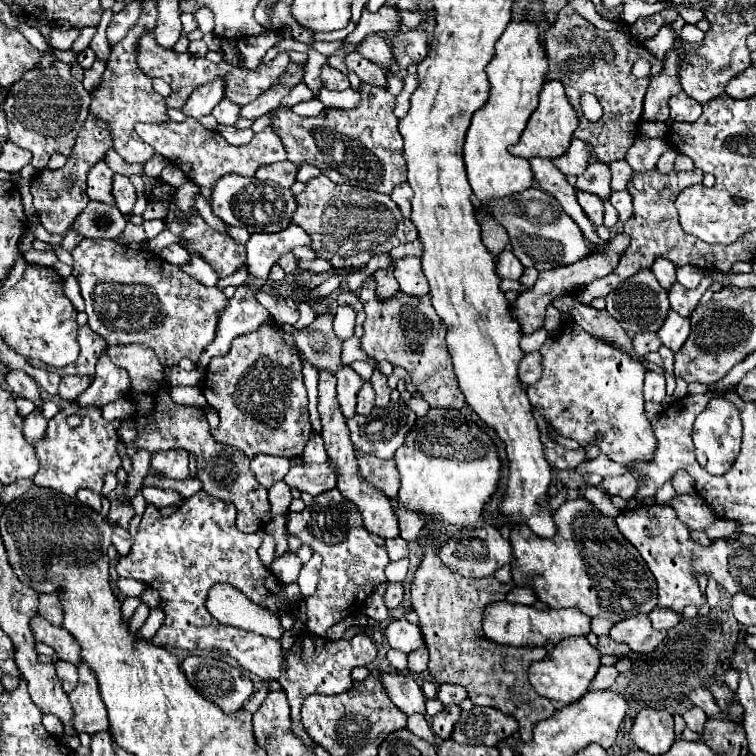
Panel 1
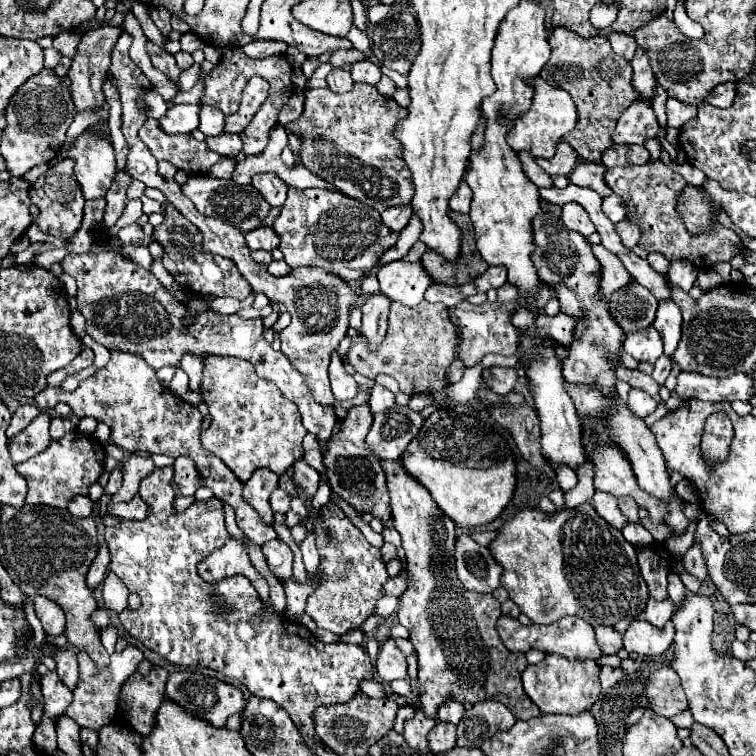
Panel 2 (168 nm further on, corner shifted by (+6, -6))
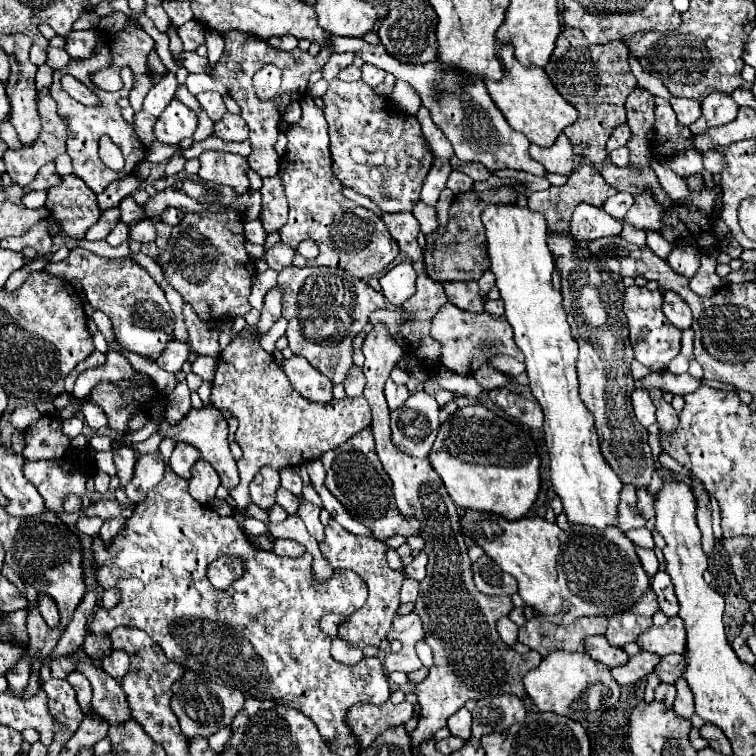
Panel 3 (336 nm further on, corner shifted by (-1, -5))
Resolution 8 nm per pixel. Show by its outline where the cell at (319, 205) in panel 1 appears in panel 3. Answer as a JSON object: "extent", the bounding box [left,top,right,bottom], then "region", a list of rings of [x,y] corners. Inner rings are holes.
{"extent":[278,95,400,279],"region":[[[310,95],[300,99],[302,105],[302,121],[298,125],[288,127],[288,153],[280,159],[278,175],[284,181],[284,191],[290,203],[288,223],[280,229],[280,237],[292,249],[298,249],[298,243],[310,239],[318,245],[320,253],[316,259],[308,261],[300,253],[294,255],[294,265],[324,265],[324,267],[340,267],[358,279],[368,279],[388,269],[388,265],[396,259],[400,247],[388,233],[384,221],[372,213],[348,201],[342,195],[340,181],[332,175],[328,167],[332,163],[328,149],[328,123],[322,115],[322,109],[316,107]]]}

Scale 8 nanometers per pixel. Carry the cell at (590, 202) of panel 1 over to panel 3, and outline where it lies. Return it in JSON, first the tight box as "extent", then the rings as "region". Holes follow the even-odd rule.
{"extent":[570,203,622,241],"region":[[[580,203],[572,215],[570,235],[578,241],[594,241],[600,237],[620,235],[622,223],[612,219],[600,207],[592,207],[588,203]]]}

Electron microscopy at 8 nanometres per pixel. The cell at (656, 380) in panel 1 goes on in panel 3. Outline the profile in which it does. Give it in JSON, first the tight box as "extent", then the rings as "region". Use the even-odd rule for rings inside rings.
{"extent":[632,389,656,427],"region":[[[636,389],[632,393],[632,405],[636,419],[642,423],[642,427],[650,427],[652,423],[656,423],[656,407],[644,389]]]}

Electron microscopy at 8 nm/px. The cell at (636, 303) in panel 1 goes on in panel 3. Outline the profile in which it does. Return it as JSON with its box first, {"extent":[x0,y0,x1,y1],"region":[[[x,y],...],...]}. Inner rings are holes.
{"extent":[620,223,646,248],"region":[[[627,223],[623,224],[622,232],[620,236],[626,240],[627,242],[633,243],[640,248],[644,248],[646,246],[646,234],[644,231],[636,229]]]}

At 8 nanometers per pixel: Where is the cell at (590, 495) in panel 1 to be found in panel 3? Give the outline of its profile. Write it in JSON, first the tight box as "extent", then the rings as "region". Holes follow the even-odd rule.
{"extent":[618,485,646,531],"region":[[[624,485],[618,501],[618,527],[622,531],[630,531],[630,529],[645,526],[646,519],[636,509],[636,489]]]}

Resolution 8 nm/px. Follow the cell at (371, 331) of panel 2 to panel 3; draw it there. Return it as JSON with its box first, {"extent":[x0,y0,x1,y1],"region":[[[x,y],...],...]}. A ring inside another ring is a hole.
{"extent":[362,323,542,745],"region":[[[376,323],[364,339],[362,353],[366,357],[362,367],[362,373],[366,377],[364,397],[372,409],[376,451],[386,473],[392,479],[398,511],[404,519],[420,521],[422,531],[418,533],[418,537],[426,541],[422,551],[428,555],[426,577],[420,583],[420,595],[416,599],[414,613],[422,619],[424,641],[432,647],[434,665],[430,667],[430,675],[414,687],[422,719],[412,733],[412,745],[420,745],[420,741],[432,737],[440,727],[446,725],[446,719],[456,713],[468,699],[478,701],[490,695],[510,693],[520,697],[526,711],[532,713],[536,711],[534,701],[526,695],[522,677],[530,669],[540,665],[542,657],[536,651],[530,651],[528,659],[528,655],[522,655],[504,645],[496,631],[496,621],[514,607],[512,601],[504,595],[490,597],[476,591],[476,585],[472,581],[472,563],[468,559],[464,533],[460,529],[460,515],[450,495],[444,491],[444,483],[440,483],[440,477],[432,471],[428,459],[402,455],[402,451],[398,451],[390,441],[390,411],[384,399],[384,383],[402,357],[404,349],[396,343],[384,323]]]}

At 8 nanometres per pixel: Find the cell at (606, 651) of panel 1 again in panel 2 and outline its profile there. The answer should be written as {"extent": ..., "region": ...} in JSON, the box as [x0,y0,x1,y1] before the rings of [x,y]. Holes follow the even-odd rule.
{"extent":[595,626,623,654],"region":[[[597,626],[595,634],[605,654],[617,654],[623,648],[623,636],[613,626]]]}

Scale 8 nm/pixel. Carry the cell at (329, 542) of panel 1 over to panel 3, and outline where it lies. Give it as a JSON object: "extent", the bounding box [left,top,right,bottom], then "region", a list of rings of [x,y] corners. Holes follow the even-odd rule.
{"extent":[320,519,404,649],"region":[[[332,519],[326,525],[326,539],[320,543],[320,551],[334,569],[350,569],[350,571],[358,573],[362,577],[362,581],[368,585],[368,601],[364,603],[364,607],[354,611],[348,617],[348,621],[338,625],[338,637],[346,639],[348,643],[352,643],[360,649],[366,645],[378,647],[378,643],[382,639],[386,639],[386,635],[392,627],[392,619],[400,605],[398,591],[404,581],[404,573],[390,569],[384,559],[386,543],[382,543],[378,539],[370,539],[370,537],[358,537],[358,535],[346,531],[340,523],[336,523]]]}

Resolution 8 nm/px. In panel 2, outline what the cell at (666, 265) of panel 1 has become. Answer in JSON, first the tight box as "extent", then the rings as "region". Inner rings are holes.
{"extent":[647,252,669,274],"region":[[[649,252],[647,256],[647,262],[651,264],[651,268],[659,274],[665,274],[667,272],[667,266],[669,266],[669,260],[665,256],[661,256],[659,252]]]}

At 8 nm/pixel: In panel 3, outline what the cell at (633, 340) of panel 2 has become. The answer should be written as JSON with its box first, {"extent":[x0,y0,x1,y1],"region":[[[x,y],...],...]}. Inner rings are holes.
{"extent":[624,287,682,371],"region":[[[628,287],[624,295],[624,313],[628,317],[628,329],[630,329],[630,343],[634,349],[634,357],[646,365],[650,371],[662,371],[668,367],[668,363],[680,353],[680,339],[682,331],[672,327],[668,319],[662,313],[662,293],[660,291],[648,291],[646,287]]]}

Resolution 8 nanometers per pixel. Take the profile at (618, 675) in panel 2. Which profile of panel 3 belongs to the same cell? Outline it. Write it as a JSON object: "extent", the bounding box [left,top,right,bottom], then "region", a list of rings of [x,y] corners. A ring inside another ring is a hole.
{"extent":[612,653,660,685],"region":[[[638,653],[634,657],[628,659],[626,665],[620,665],[620,667],[614,667],[612,669],[612,677],[616,679],[616,683],[620,685],[628,685],[628,683],[636,683],[640,681],[642,677],[650,675],[656,667],[656,663],[660,661],[658,655],[652,655],[652,653]]]}

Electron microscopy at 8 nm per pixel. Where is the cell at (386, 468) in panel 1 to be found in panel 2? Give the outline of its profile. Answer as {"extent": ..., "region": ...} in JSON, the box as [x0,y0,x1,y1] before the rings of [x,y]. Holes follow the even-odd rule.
{"extent":[323,404,391,524],"region":[[[367,404],[353,406],[347,412],[339,432],[327,444],[323,454],[323,466],[327,472],[327,484],[331,492],[347,500],[347,504],[353,506],[359,514],[369,512],[373,518],[381,520],[381,524],[387,524],[391,512],[389,512],[389,492],[385,484],[385,472],[381,468],[381,460],[377,460],[377,456],[369,452],[369,446],[365,444],[365,436],[371,424],[373,424],[373,416],[369,412],[369,406]]]}

